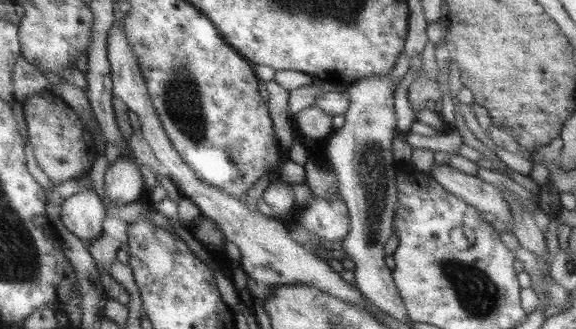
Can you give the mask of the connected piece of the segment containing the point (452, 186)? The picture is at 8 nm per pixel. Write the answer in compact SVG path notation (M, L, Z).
M434 163L429 174L447 191L474 205L480 212L493 212L496 219L505 223L509 233L512 233L514 221L499 186L481 180L478 175L463 173L449 164Z

